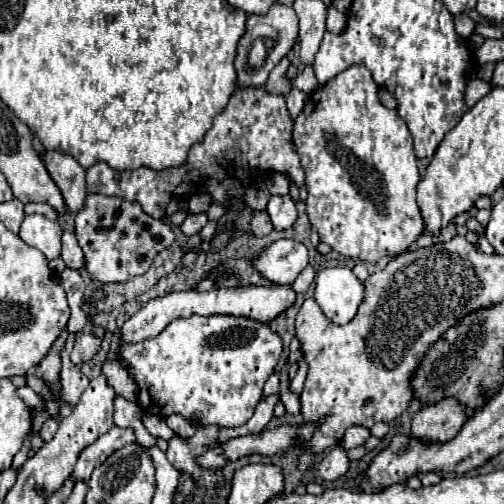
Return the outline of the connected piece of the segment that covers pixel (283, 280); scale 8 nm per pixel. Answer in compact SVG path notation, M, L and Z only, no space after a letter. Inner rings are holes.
M275 240L251 260L253 270L271 284L293 284L307 264L307 248L297 240Z

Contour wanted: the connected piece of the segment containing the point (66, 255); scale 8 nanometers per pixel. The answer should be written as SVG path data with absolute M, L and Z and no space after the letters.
M63 232L63 252L61 252L61 258L73 270L79 270L83 266L83 262L85 262L81 246L77 244L77 238L75 238L73 232Z

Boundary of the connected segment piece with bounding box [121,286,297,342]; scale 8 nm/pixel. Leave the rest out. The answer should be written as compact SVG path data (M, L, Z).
M215 286L213 290L199 292L195 288L183 290L183 292L171 292L167 296L159 296L149 300L139 312L135 312L123 326L123 338L125 342L141 342L147 338L157 336L161 330L169 326L175 318L189 318L193 314L199 316L213 316L213 314L231 314L231 316L245 316L259 322L271 322L279 314L283 314L287 308L295 304L295 290L291 286L235 286L235 288L221 288Z

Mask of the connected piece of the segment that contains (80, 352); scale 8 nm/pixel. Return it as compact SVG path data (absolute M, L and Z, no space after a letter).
M81 330L81 332L77 332L77 338L73 344L71 362L77 366L91 362L91 358L95 358L95 354L99 352L99 348L101 348L101 338L91 334L89 330Z

